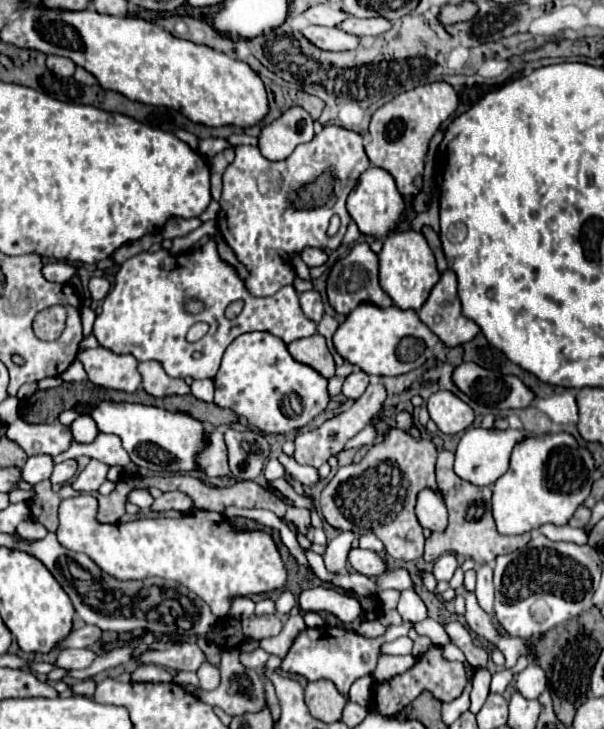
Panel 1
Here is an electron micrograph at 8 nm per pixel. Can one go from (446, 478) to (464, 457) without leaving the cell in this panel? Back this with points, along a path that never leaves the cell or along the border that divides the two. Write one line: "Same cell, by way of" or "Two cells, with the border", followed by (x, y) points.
Two cells, with the border (454, 453), (454, 471), (457, 476), (478, 487), (491, 486)

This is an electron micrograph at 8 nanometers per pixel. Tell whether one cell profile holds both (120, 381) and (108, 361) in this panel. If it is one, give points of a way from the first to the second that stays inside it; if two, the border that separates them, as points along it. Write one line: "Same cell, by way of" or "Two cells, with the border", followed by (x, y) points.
Same cell, by way of (113, 372)

